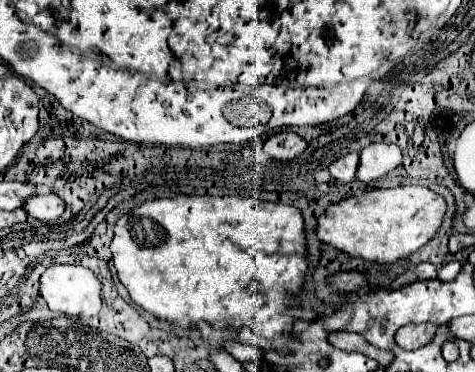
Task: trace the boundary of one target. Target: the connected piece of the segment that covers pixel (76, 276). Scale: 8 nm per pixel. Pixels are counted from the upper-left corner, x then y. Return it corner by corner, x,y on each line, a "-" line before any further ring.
52,265
40,277
40,295
46,299
50,311
68,315
68,317
94,317
102,307
102,285
98,277
78,265

